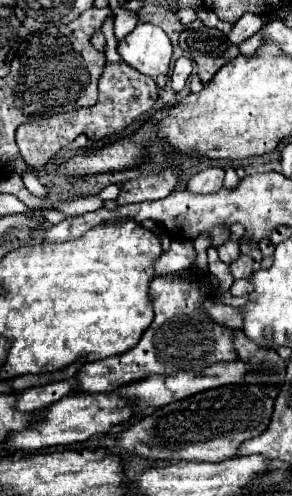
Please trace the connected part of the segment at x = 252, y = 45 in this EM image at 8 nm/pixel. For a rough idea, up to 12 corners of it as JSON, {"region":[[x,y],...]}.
{"region":[[262,30],[240,44],[244,56],[252,54],[264,44]]}

